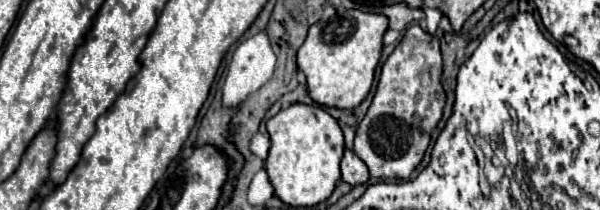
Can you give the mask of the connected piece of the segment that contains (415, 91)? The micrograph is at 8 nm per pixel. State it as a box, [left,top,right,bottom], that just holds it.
[354,24,446,180]

